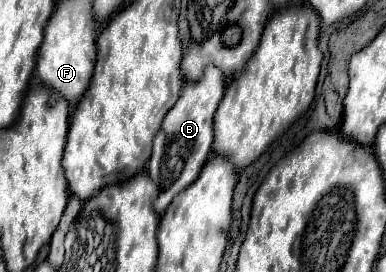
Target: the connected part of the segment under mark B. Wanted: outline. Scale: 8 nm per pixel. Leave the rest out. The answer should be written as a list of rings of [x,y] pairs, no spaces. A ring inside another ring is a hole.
[[[209,65],[199,81],[185,83],[179,101],[165,115],[163,125],[153,143],[153,155],[147,165],[149,177],[159,189],[157,199],[153,203],[159,215],[165,213],[175,195],[179,195],[187,185],[191,185],[197,179],[201,167],[209,159],[213,143],[213,115],[223,99],[223,93],[225,93],[225,77],[217,67]]]

